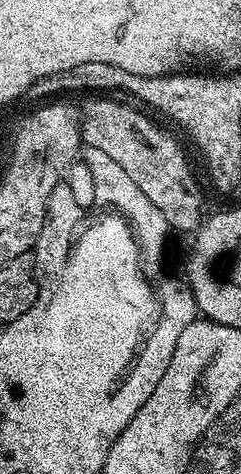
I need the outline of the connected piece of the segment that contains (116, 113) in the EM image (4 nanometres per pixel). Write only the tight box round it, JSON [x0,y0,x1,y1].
[81,98,203,233]

